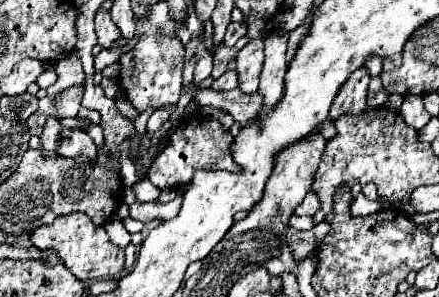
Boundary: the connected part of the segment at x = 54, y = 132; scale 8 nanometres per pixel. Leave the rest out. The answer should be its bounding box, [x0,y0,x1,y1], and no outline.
[41,119,63,151]

